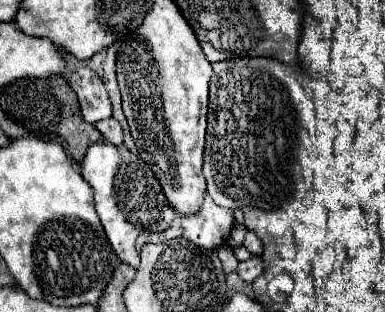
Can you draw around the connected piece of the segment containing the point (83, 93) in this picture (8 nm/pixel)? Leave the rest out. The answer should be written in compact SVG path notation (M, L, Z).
M78 68L70 76L70 86L78 96L84 122L96 124L98 120L112 116L112 104L102 80L90 68Z

